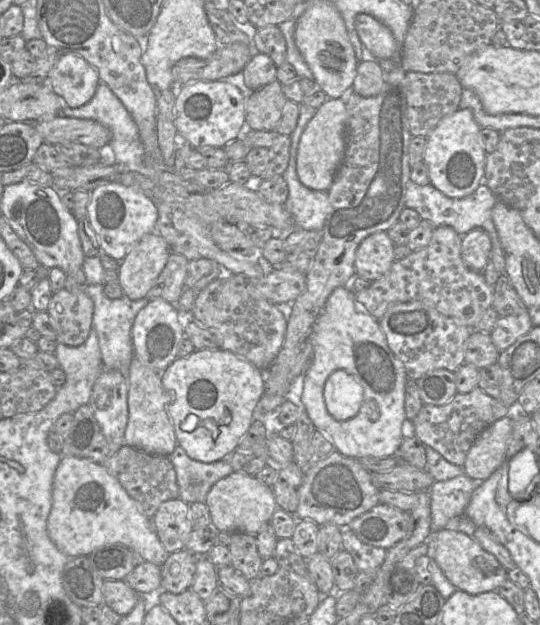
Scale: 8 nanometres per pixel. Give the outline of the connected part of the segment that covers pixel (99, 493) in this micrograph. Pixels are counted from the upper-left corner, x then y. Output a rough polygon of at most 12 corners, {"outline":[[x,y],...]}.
{"outline":[[61,455],[47,530],[68,557],[122,544],[161,566],[154,520],[102,464]]}

